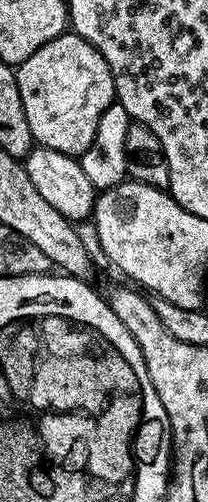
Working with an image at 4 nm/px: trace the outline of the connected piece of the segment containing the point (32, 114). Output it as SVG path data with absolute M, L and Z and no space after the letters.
M68 30L64 35L54 38L50 42L46 42L46 46L42 46L42 50L34 50L34 54L30 54L30 58L26 58L26 62L22 62L16 69L16 85L18 86L18 94L22 98L22 110L26 110L26 123L30 125L30 134L33 141L39 147L49 148L50 150L58 150L67 156L79 157L90 146L90 142L94 142L94 134L98 132L98 122L102 118L102 114L116 100L116 87L114 86L114 78L110 66L106 62L106 58L102 58L102 54L90 42L86 42L82 37L76 35L75 32Z

